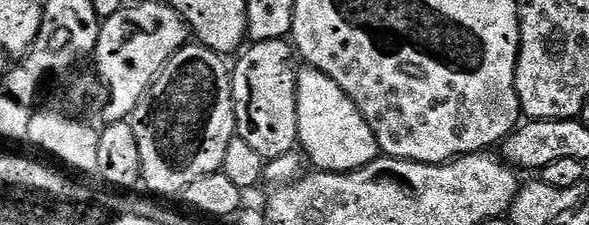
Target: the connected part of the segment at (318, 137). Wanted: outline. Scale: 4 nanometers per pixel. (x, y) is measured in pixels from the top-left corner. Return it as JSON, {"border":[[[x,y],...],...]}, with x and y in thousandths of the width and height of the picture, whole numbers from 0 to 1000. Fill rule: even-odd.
{"border":[[[525,289],[508,311],[503,360],[503,502],[506,507],[506,631],[511,667],[520,667],[520,689],[535,729],[535,747],[550,760],[608,760],[623,742],[643,702],[642,631],[611,484],[550,324],[543,324]]]}

